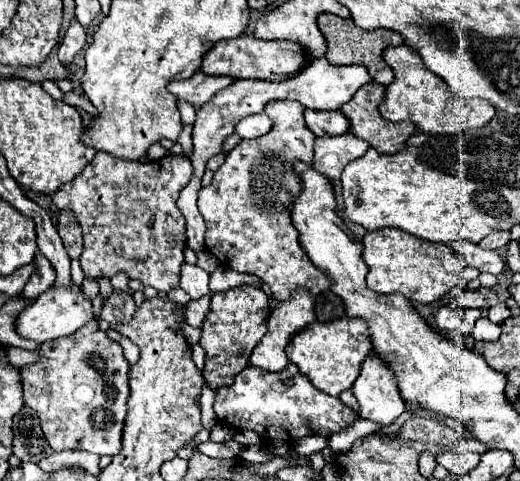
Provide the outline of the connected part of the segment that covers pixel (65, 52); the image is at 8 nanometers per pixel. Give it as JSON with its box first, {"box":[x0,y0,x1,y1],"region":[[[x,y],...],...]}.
{"box":[59,20,87,68],"region":[[[73,20],[73,24],[71,24],[69,30],[65,32],[65,38],[63,38],[61,46],[59,46],[59,60],[61,60],[63,68],[69,68],[69,66],[71,66],[75,54],[77,54],[79,50],[83,50],[85,42],[87,42],[85,30],[81,28],[81,24],[79,24],[77,20]]]}

